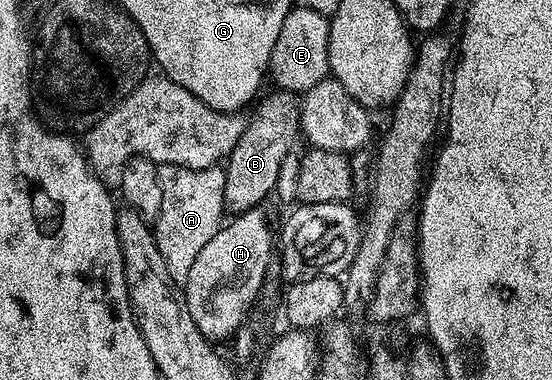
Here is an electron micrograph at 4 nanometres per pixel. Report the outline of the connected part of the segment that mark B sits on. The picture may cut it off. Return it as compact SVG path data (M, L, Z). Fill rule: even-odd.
M277 89L273 93L266 92L256 102L257 110L253 118L248 118L243 135L239 143L229 152L227 168L225 169L225 204L230 214L236 215L246 213L249 209L258 208L265 196L272 194L277 187L279 179L279 167L283 167L283 159L291 152L294 152L297 137L299 141L299 130L301 127L301 97L298 94L290 93L287 89Z

